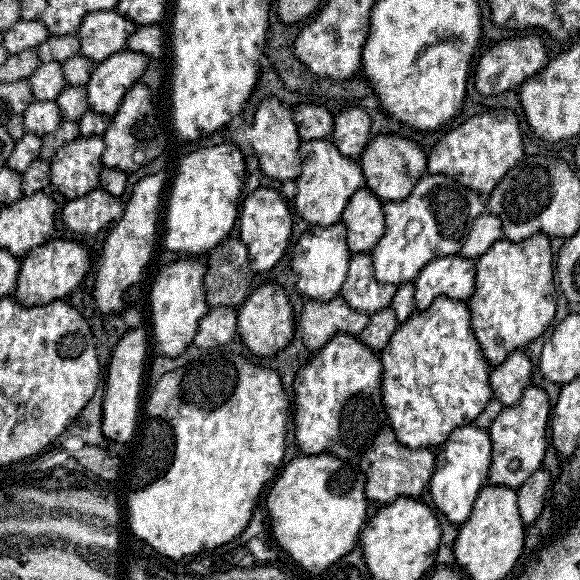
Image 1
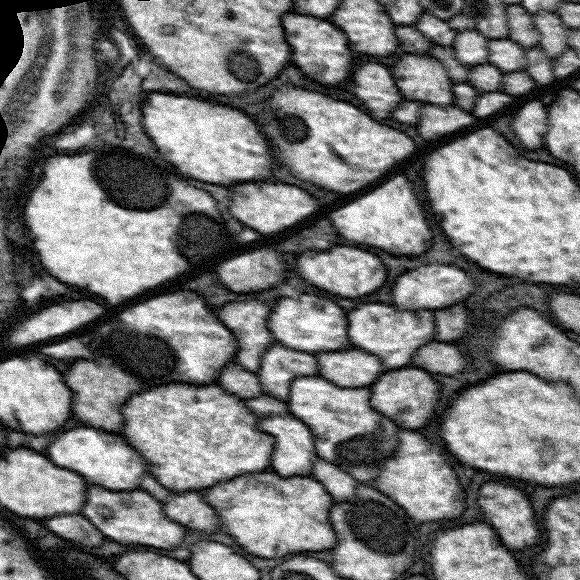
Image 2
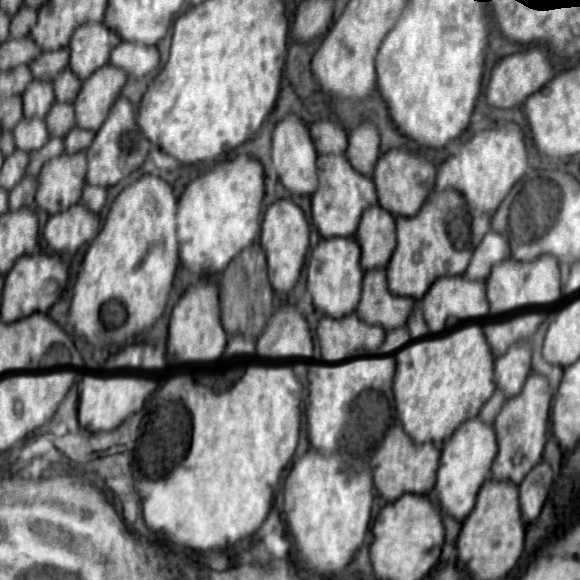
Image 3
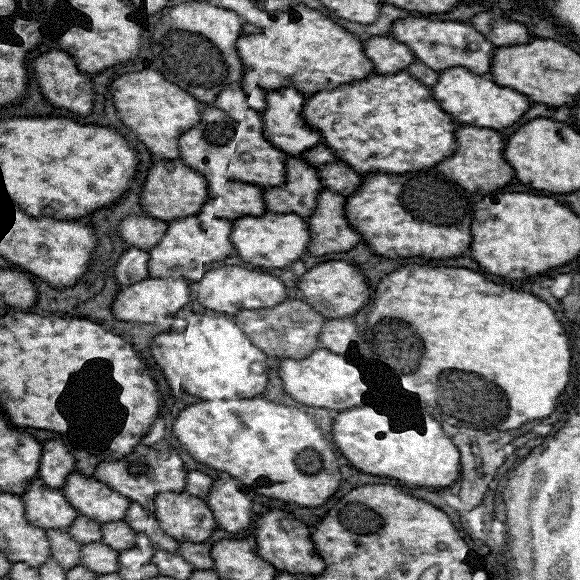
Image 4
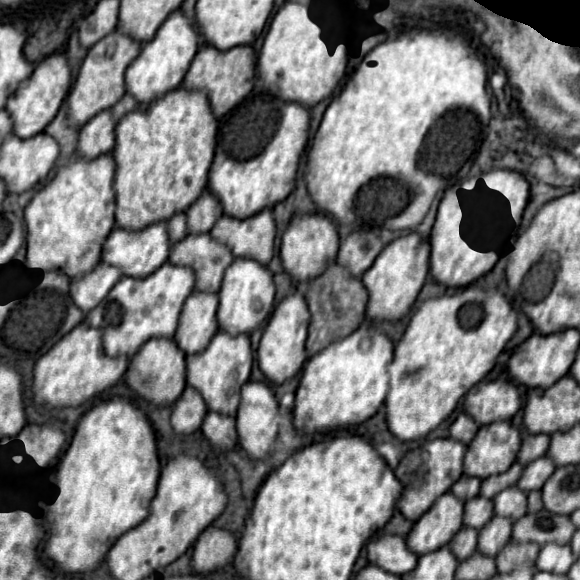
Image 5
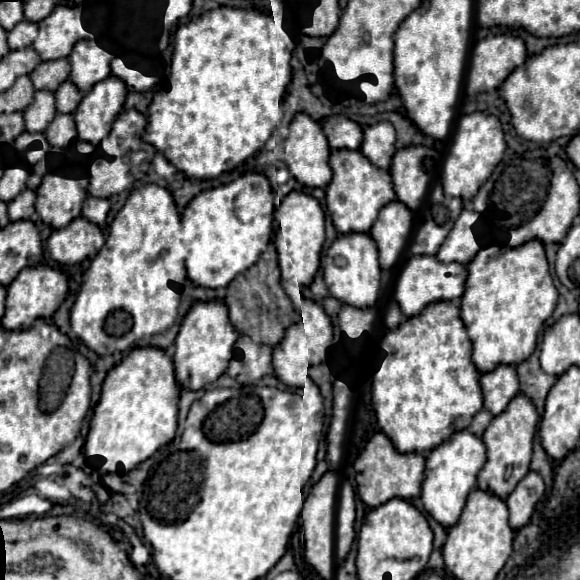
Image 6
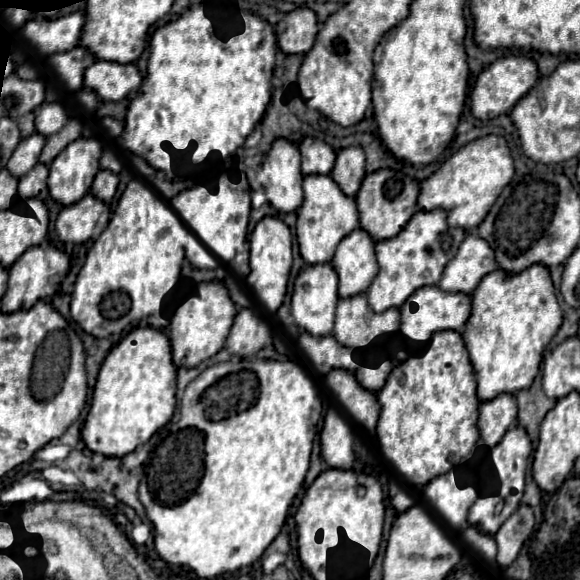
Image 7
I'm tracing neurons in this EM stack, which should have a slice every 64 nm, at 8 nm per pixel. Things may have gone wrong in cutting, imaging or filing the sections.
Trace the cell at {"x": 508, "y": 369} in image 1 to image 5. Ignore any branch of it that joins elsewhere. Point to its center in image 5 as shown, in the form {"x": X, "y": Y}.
{"x": 95, "y": 136}

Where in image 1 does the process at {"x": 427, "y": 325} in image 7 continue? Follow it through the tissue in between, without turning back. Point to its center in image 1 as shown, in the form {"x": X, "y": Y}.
{"x": 447, "y": 277}

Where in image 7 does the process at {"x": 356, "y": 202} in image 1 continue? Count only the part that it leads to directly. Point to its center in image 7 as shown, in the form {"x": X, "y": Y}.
{"x": 355, "y": 258}

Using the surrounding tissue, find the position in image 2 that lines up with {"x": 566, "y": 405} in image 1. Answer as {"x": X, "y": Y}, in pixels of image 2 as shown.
{"x": 169, "y": 568}

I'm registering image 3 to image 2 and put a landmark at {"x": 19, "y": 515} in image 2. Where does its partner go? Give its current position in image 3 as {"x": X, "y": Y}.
{"x": 523, "y": 546}

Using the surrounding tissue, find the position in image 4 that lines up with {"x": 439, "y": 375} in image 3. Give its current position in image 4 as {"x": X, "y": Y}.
{"x": 386, "y": 127}

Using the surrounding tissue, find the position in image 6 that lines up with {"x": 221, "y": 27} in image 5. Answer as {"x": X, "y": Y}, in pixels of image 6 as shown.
{"x": 403, "y": 517}

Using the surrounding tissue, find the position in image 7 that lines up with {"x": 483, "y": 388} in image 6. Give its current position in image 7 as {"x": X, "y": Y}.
{"x": 483, "y": 414}

